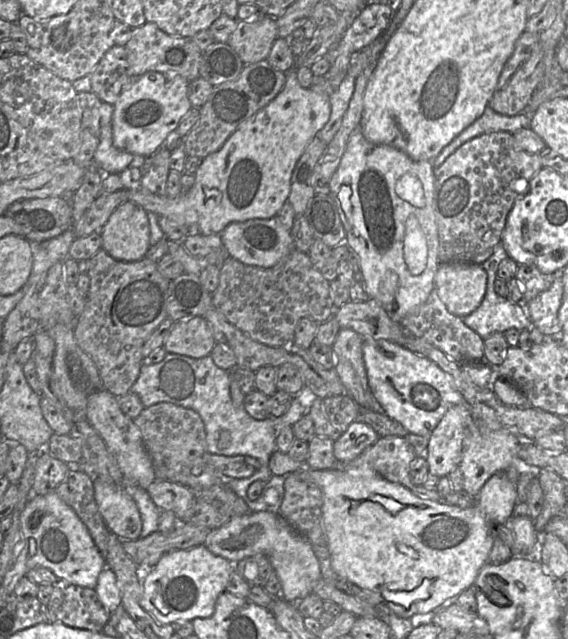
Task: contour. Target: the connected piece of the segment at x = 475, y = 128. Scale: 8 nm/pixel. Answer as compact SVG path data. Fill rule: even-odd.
M487 105L483 114L454 138L438 156L431 161L431 164L434 169L438 168L459 147L475 137L500 131L513 134L520 129L530 128L530 121L531 115L529 114L506 116L496 113Z

